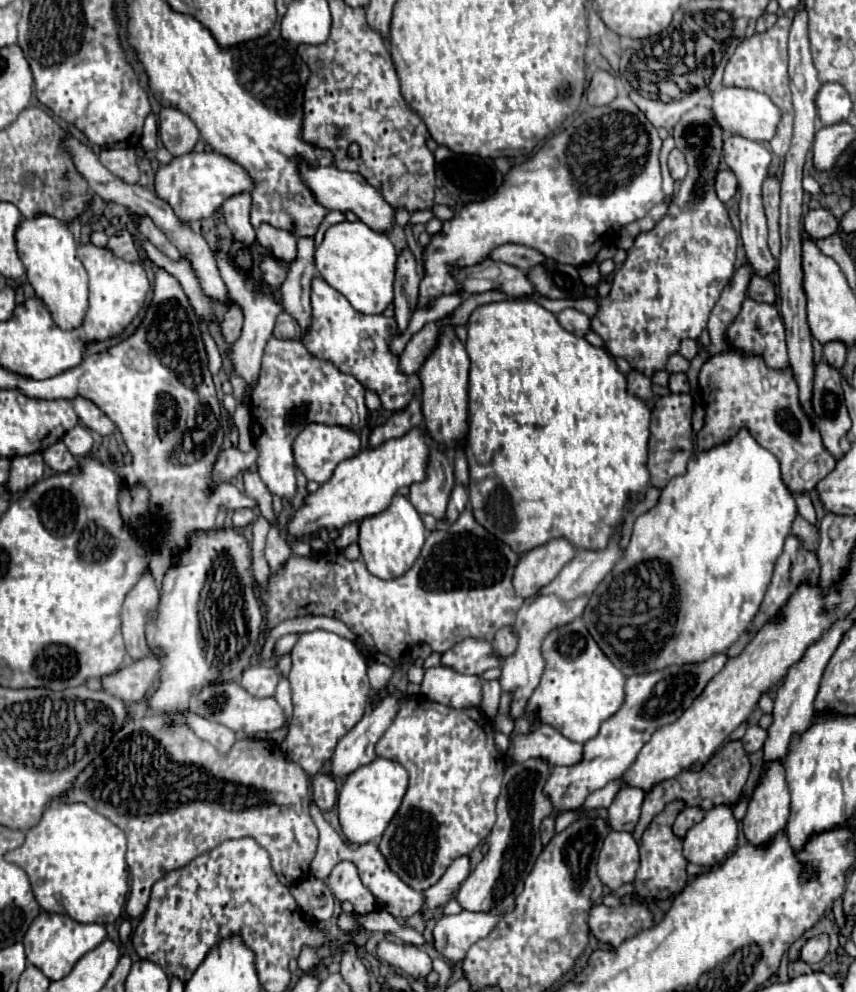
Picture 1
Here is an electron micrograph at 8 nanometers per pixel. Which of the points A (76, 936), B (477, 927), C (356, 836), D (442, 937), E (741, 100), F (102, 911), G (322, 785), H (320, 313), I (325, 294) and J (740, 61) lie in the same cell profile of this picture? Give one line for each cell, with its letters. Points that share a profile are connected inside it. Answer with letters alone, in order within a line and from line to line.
A
B D
C
E
F
G
H I
J

